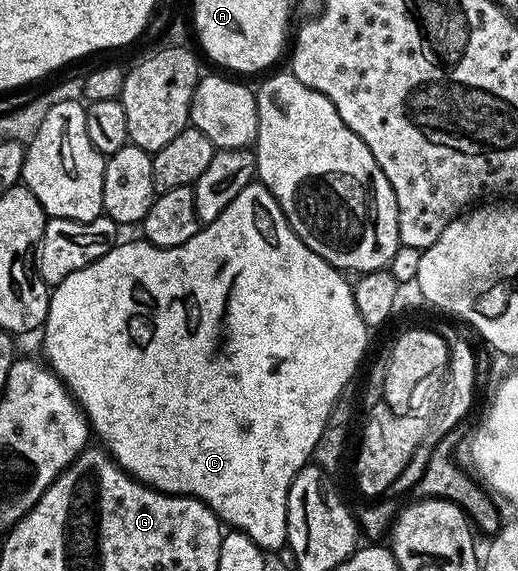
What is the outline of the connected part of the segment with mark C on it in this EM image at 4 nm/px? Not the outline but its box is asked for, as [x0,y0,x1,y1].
[42,183,370,551]

